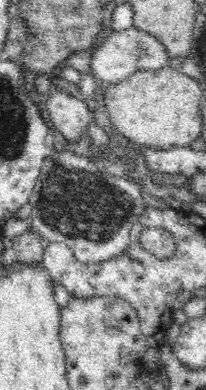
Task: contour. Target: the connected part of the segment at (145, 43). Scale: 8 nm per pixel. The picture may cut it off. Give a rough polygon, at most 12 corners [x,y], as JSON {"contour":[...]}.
{"contour":[[135,27],[114,31],[93,49],[102,85],[170,60],[165,46]]}

